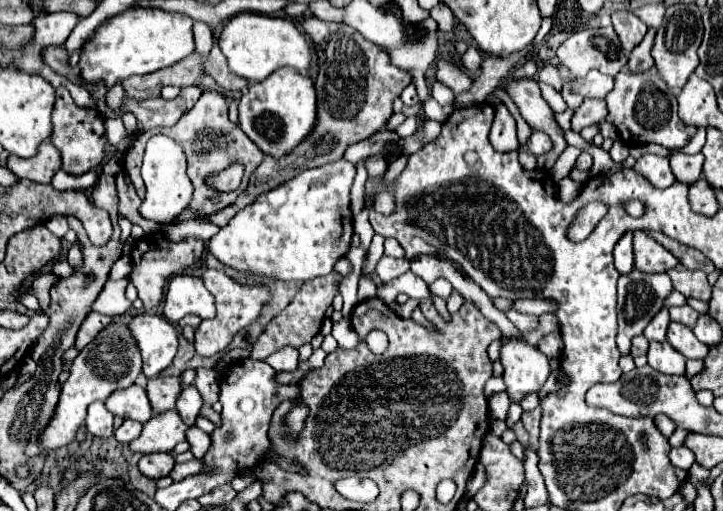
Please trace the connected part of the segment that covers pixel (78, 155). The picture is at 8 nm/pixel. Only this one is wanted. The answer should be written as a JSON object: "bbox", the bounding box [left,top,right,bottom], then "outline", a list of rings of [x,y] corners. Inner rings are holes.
{"bbox":[50,86,106,176],"outline":[[[60,86],[56,90],[56,102],[54,102],[54,110],[52,110],[52,136],[50,142],[58,148],[58,152],[62,154],[62,168],[72,174],[72,176],[80,176],[88,170],[94,170],[102,164],[104,160],[104,144],[106,144],[106,136],[104,136],[104,126],[102,126],[104,118],[92,110],[86,108],[78,108],[68,92],[68,88]]]}

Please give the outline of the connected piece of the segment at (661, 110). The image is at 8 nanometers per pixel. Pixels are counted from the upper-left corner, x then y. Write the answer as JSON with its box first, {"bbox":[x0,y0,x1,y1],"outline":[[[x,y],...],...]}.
{"bbox":[606,68,696,148],"outline":[[[622,68],[614,78],[614,88],[606,96],[606,104],[610,112],[606,120],[618,128],[618,134],[626,144],[654,142],[664,148],[682,148],[696,134],[696,126],[688,126],[678,118],[676,94],[666,86],[656,68],[640,74]]]}

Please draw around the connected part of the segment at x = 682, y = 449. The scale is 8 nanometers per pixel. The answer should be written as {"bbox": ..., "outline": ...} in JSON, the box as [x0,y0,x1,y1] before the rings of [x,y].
{"bbox":[670,446,696,470],"outline":[[[678,446],[678,448],[672,448],[670,450],[670,460],[674,462],[676,468],[688,470],[694,464],[696,458],[694,458],[694,452],[688,446]]]}

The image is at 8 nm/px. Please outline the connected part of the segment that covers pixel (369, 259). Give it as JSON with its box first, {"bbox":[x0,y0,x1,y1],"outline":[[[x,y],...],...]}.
{"bbox":[364,234,384,272],"outline":[[[376,234],[374,240],[372,240],[372,244],[370,244],[370,248],[368,248],[368,256],[366,256],[366,266],[364,266],[364,270],[366,270],[366,272],[374,272],[376,262],[378,262],[382,256],[384,256],[384,237]]]}

